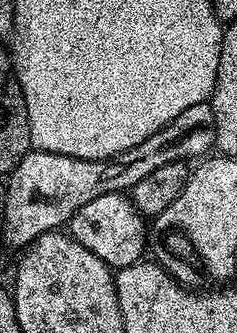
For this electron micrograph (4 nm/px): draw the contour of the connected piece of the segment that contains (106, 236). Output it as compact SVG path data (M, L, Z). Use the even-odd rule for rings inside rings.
M125 194L102 195L81 207L70 218L68 233L80 241L80 245L84 245L84 249L88 249L95 259L117 269L130 267L143 258L142 251L138 248L146 239L146 227L142 223L145 223L143 216L135 211L133 203Z

